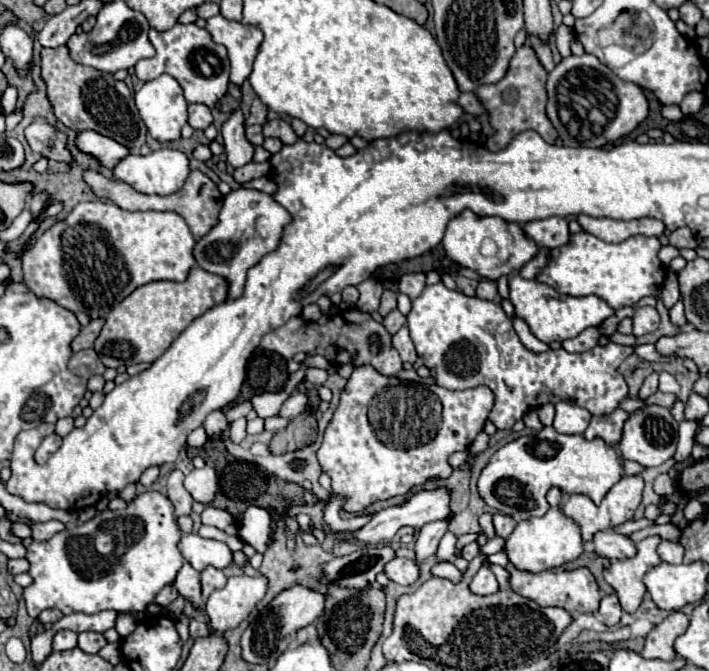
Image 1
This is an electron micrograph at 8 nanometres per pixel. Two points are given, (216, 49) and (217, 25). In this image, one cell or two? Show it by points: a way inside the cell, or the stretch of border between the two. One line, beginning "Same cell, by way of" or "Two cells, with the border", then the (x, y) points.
Two cells, with the border (205, 28), (210, 33), (211, 39), (216, 44), (221, 44), (222, 46), (226, 47), (227, 55), (231, 64), (231, 83)

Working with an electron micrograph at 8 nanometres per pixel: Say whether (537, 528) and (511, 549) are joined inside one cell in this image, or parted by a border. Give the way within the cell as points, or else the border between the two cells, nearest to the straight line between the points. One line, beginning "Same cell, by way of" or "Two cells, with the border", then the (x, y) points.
Same cell, by way of (525, 542)

